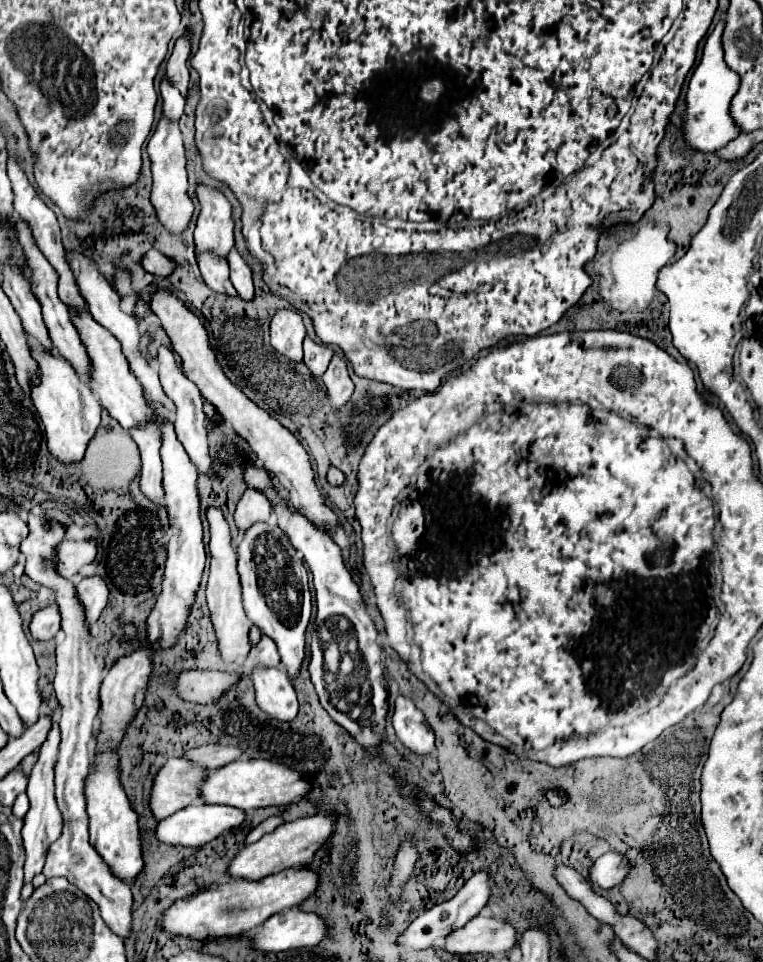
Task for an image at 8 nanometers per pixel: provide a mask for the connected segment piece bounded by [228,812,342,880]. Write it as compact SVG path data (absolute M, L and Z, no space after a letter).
M334 812L334 814L316 814L316 816L300 818L294 822L286 822L282 826L278 826L272 834L262 836L256 844L248 844L242 852L238 852L238 856L232 860L228 872L232 876L242 876L248 880L260 880L264 876L278 874L284 868L310 864L314 854L318 850L322 850L326 846L326 842L330 840L330 836L334 834L334 826L338 824L340 818L342 816L338 816L338 812Z

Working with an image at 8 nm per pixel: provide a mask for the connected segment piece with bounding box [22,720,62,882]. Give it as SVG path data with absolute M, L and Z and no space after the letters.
M54 720L46 742L38 750L38 760L30 772L30 782L28 782L28 798L30 798L30 810L24 816L24 828L22 828L22 838L24 838L24 848L26 848L26 864L24 864L24 880L30 882L34 874L42 872L44 862L46 862L46 852L50 844L58 838L62 832L62 814L58 812L56 800L54 800L54 760L58 758L58 748L60 748L60 732L58 732L58 722Z

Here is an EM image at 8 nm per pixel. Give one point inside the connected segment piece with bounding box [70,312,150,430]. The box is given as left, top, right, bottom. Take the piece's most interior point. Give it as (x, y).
(113, 384)

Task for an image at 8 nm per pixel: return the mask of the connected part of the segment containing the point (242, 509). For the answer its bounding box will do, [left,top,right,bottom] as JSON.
[234,488,272,530]

